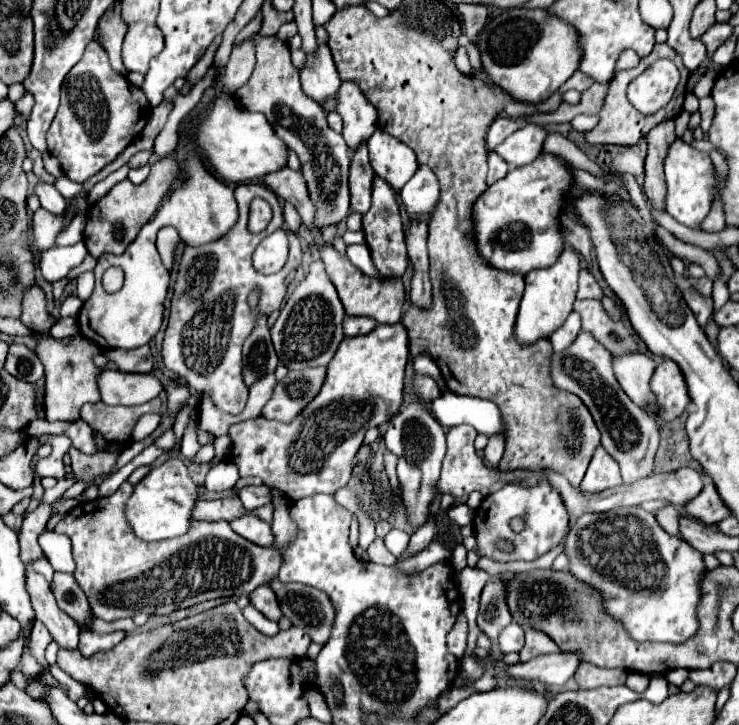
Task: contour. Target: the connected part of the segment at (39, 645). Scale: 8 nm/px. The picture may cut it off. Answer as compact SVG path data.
M36 624L36 626L34 626L34 632L32 632L30 650L34 652L34 656L38 656L38 662L40 662L44 668L48 666L48 662L46 662L46 658L44 658L44 650L46 650L46 646L50 644L50 640L52 640L52 636L50 636L50 632L46 630L46 626L44 626L44 624Z

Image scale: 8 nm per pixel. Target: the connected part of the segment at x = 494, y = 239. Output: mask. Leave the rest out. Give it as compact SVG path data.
M540 154L526 168L510 170L502 180L486 188L472 206L474 246L484 262L496 270L528 274L534 268L548 268L564 248L558 216L572 176L560 158Z

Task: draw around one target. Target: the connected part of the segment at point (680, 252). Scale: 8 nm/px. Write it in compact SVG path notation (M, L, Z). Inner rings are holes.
M656 226L654 232L656 232L656 236L664 242L664 246L666 246L674 256L678 256L678 258L682 258L682 260L688 260L688 262L700 264L700 266L704 268L704 272L706 272L708 278L714 280L714 278L720 274L720 266L718 266L716 258L712 256L712 252L708 252L708 250L704 250L704 248L700 248L700 246L686 244L686 242L682 242L682 240L678 240L676 236L672 236L672 234L670 234L668 230L664 230L662 226Z

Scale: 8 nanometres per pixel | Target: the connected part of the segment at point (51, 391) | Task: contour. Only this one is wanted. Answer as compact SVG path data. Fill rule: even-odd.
M74 336L70 340L70 344L66 344L66 346L54 338L40 338L36 352L44 366L46 420L50 420L50 422L80 420L80 408L86 402L98 402L98 384L96 384L98 368L94 366L92 356L98 354L100 348L80 336Z

